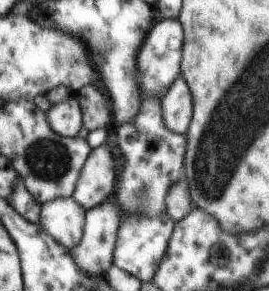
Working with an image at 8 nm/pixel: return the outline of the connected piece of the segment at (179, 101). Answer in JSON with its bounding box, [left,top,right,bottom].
[161,74,193,135]

